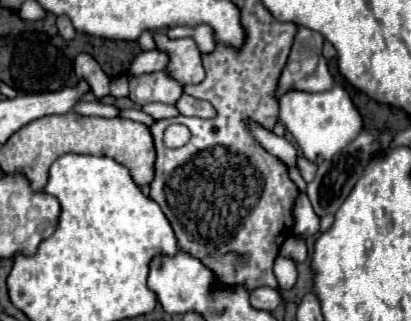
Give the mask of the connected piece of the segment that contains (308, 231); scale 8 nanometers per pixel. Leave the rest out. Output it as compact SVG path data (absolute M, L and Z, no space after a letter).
M299 193L299 203L295 203L295 227L293 231L299 237L309 237L319 231L319 217L311 209L311 203L305 193Z

